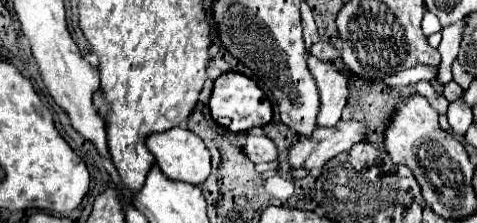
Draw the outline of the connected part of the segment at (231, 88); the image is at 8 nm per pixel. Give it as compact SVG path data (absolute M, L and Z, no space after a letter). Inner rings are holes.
M225 72L215 80L209 108L211 108L213 120L217 120L217 118L229 118L231 120L231 124L227 126L231 132L247 132L255 126L265 126L273 116L271 102L265 98L263 90L251 78L237 74L237 72Z

